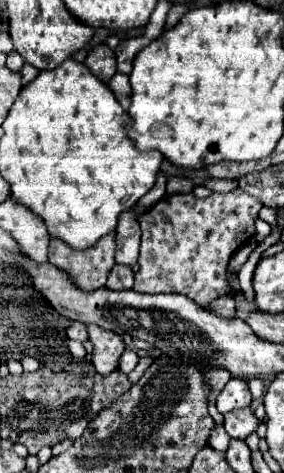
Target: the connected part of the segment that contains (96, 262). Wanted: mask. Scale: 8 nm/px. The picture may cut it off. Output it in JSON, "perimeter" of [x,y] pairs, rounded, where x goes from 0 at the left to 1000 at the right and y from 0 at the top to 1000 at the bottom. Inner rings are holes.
{"perimeter":[[[408,490],[373,495],[373,503],[359,503],[359,512],[338,512],[317,529],[246,529],[232,512],[204,512],[204,503],[183,503],[169,550],[176,558],[232,571],[289,613],[338,613],[373,600],[380,575],[408,558],[401,529]]]}

